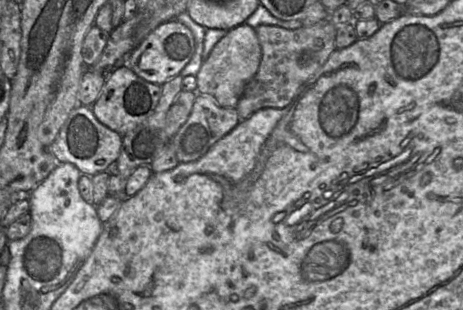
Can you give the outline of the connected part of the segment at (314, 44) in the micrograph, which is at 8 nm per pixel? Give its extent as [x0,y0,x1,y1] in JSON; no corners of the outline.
[236,18,337,121]

